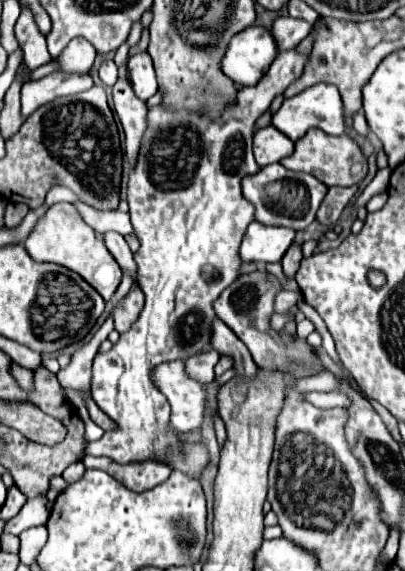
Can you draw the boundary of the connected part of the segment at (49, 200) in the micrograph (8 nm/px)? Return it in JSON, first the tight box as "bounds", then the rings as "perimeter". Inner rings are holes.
{"bounds":[44,186,78,207],"perimeter":[[[55,186],[48,192],[44,203],[46,206],[50,207],[58,202],[75,203],[78,200],[77,196],[68,188]]]}

